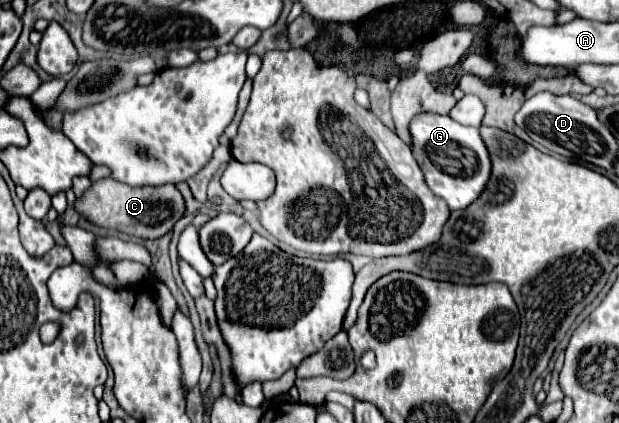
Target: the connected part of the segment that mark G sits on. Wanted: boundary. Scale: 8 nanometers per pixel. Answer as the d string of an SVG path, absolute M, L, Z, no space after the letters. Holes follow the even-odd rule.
M417 114L411 122L411 138L413 138L413 154L425 174L427 186L435 196L443 198L451 210L465 210L471 206L487 188L491 178L491 156L485 146L485 140L479 128L461 126L451 116L441 114ZM441 160L451 160L457 170L449 170L449 166L441 166Z

